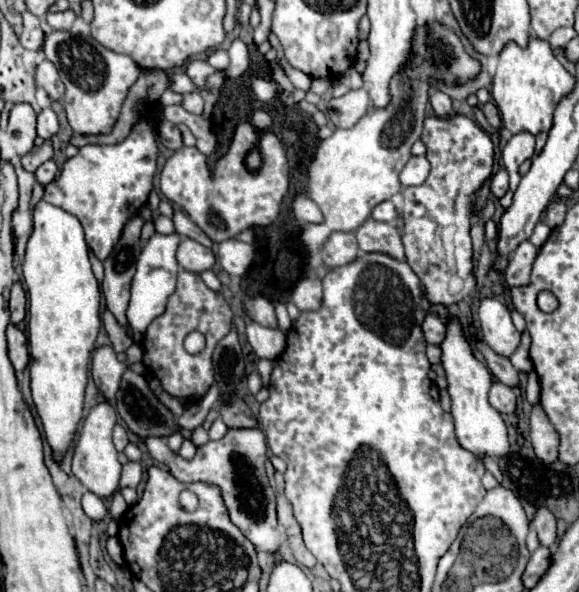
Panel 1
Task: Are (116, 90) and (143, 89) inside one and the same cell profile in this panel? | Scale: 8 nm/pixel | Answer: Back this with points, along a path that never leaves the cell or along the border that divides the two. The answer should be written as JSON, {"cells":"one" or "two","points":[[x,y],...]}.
{"cells":"two","points":[[74,133],[83,135],[109,134],[118,121],[124,100],[132,84],[135,84],[138,76],[140,76],[141,69]]}

